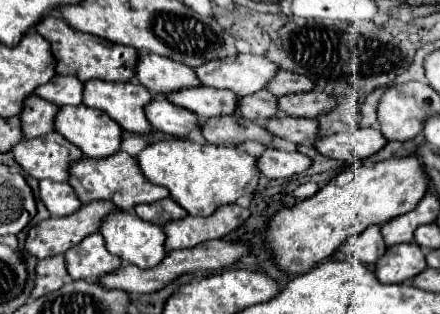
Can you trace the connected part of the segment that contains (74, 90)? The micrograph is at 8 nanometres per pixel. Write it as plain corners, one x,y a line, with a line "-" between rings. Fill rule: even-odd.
54,76
54,80
38,86
34,94
58,106
64,104
78,106
82,102
82,86
84,84
74,76

